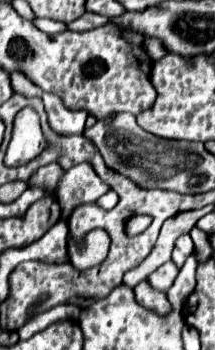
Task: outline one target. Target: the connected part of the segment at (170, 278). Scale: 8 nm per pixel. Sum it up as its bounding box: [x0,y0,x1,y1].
[147,261,179,291]

